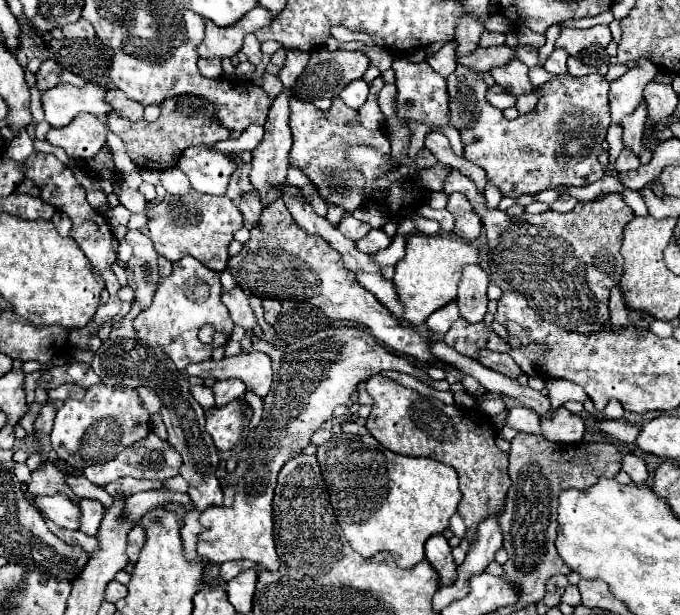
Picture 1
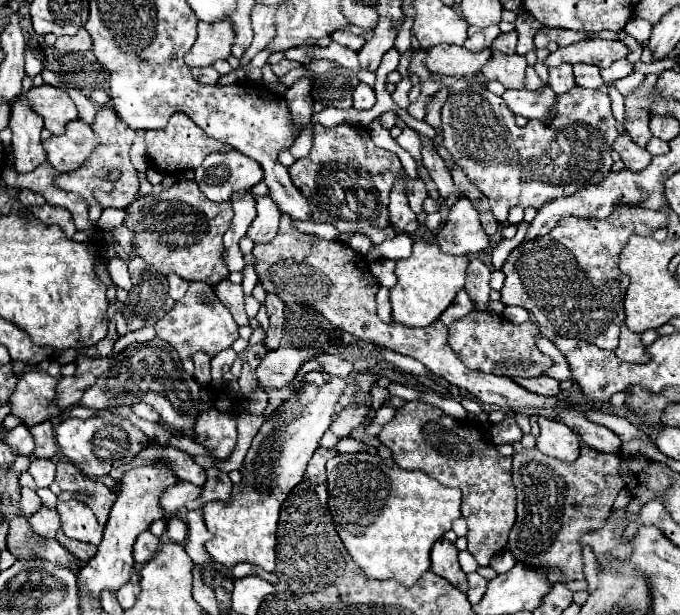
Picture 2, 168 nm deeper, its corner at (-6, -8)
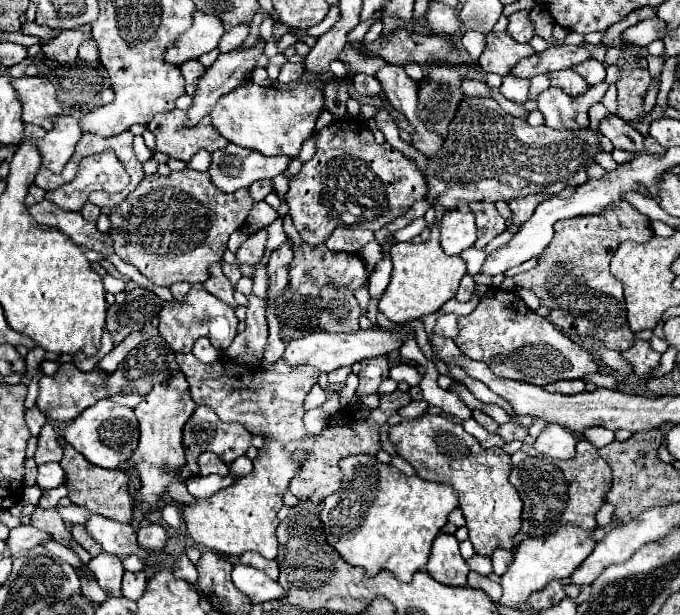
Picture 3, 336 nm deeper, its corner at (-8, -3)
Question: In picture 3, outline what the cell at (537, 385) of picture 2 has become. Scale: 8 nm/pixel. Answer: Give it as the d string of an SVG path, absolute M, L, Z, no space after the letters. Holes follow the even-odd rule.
M560 380L560 382L552 382L544 386L544 390L560 392L560 394L578 394L578 392L584 392L584 388L586 384L582 380Z

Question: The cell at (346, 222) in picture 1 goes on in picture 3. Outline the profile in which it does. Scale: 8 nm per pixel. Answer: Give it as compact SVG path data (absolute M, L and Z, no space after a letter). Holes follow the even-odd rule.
M336 228L326 246L330 250L344 250L344 252L358 252L362 246L374 240L374 232L370 230L350 230L350 228Z

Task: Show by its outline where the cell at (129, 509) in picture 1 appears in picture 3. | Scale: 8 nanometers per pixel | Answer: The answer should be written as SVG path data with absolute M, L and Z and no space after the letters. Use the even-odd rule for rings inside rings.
M194 476L186 480L186 488L194 498L210 498L218 490L234 484L236 480L232 476Z

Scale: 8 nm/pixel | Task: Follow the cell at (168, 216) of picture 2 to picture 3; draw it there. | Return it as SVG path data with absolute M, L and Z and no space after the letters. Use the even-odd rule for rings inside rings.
M182 170L170 172L170 176L154 174L144 176L144 182L120 206L112 208L112 228L108 234L114 240L114 252L134 264L154 284L170 286L180 280L196 284L206 282L210 264L222 260L228 236L244 224L250 206L248 190L220 194L212 186L208 172Z

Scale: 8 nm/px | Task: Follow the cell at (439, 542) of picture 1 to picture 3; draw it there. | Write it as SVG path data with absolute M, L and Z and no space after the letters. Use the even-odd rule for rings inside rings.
M440 534L430 552L430 560L426 564L426 572L446 586L466 586L468 564L460 556L458 540L452 534Z

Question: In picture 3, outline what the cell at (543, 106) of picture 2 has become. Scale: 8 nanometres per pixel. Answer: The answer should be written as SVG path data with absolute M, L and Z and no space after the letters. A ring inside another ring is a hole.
M606 82L588 86L588 90L578 96L570 96L558 88L548 88L538 94L536 104L548 126L576 130L578 126L588 126L588 108L600 102L606 90Z

